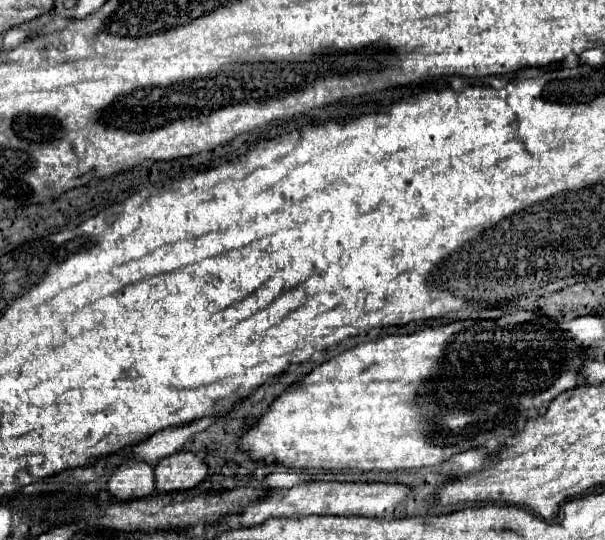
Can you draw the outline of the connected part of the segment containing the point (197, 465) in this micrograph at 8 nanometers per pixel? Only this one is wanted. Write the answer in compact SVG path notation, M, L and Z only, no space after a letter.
M180 451L160 459L154 473L156 473L156 491L172 493L194 489L198 483L206 479L208 467L192 451Z

